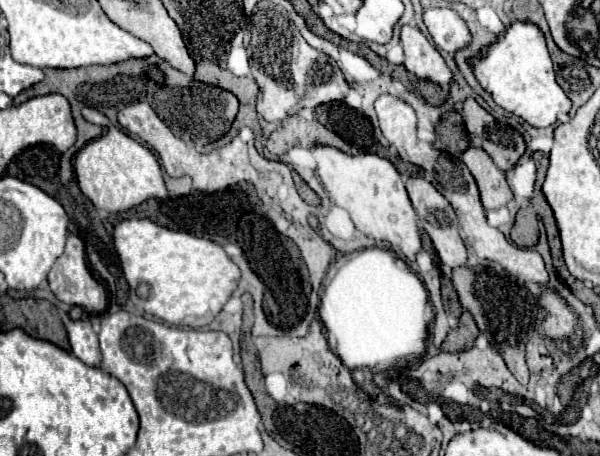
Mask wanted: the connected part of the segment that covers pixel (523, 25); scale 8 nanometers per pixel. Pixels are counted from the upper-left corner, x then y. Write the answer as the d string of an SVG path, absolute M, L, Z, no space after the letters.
M514 22L508 26L502 38L472 60L472 66L478 82L492 94L494 102L532 126L552 126L558 122L558 114L568 114L572 110L570 98L556 82L544 36L540 28L530 22Z

